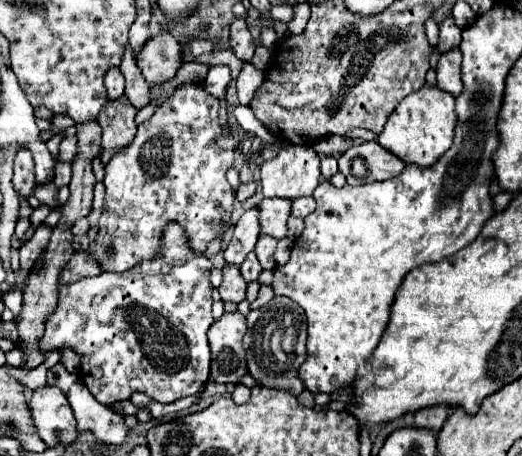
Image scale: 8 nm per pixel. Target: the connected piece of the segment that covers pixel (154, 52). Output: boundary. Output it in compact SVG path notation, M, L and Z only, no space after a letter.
M160 33L142 47L142 59L136 63L150 87L166 83L182 67L182 45L170 33Z

